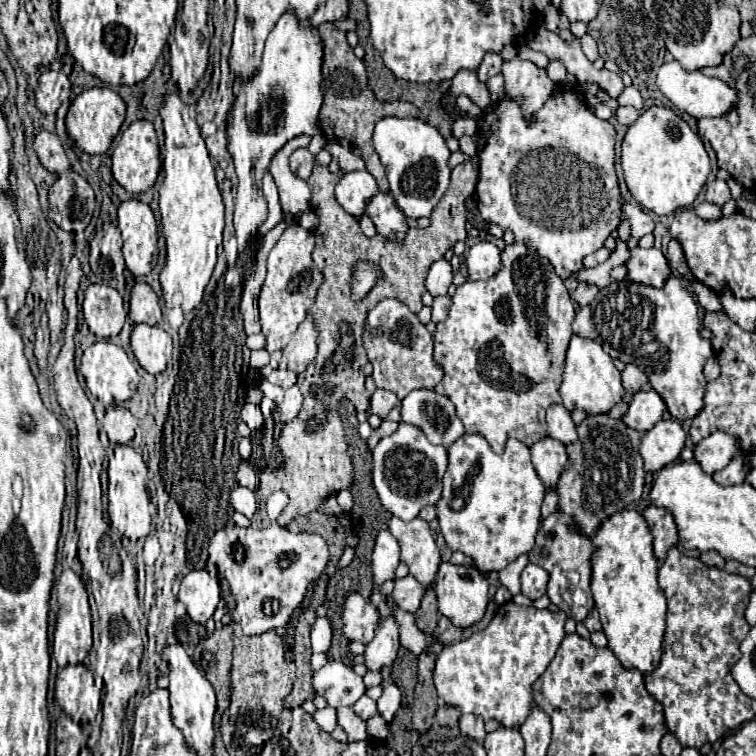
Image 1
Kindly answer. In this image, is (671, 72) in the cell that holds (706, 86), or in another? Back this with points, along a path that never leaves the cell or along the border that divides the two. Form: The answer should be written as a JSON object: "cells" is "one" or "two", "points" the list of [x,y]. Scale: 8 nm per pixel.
{"cells":"one","points":[[706,90],[691,98]]}

